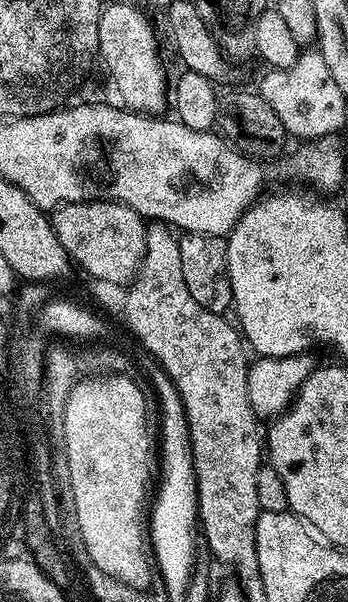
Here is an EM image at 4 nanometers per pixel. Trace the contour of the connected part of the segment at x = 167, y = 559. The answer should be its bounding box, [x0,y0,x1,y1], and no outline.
[150,364,198,586]

